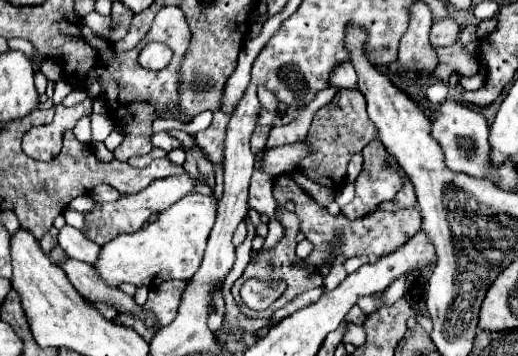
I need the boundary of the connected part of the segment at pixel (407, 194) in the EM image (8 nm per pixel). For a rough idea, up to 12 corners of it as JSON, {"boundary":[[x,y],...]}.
{"boundary":[[410,179],[392,201],[380,203],[376,209],[396,211],[416,205]]}

